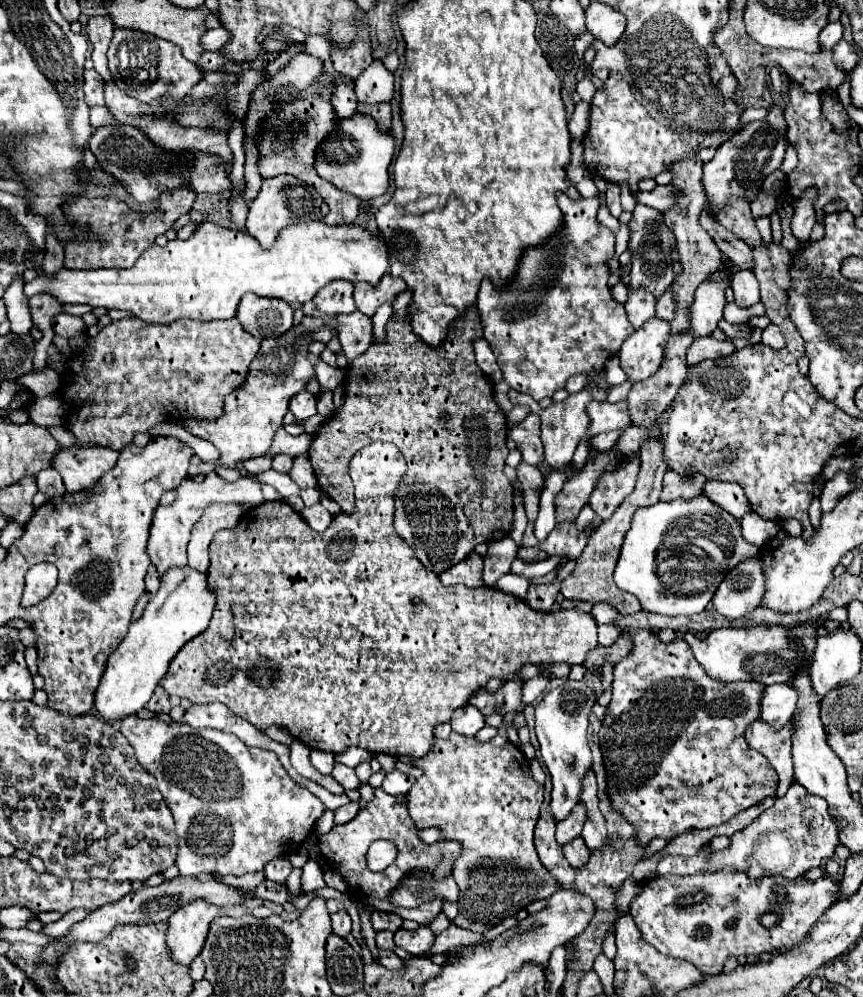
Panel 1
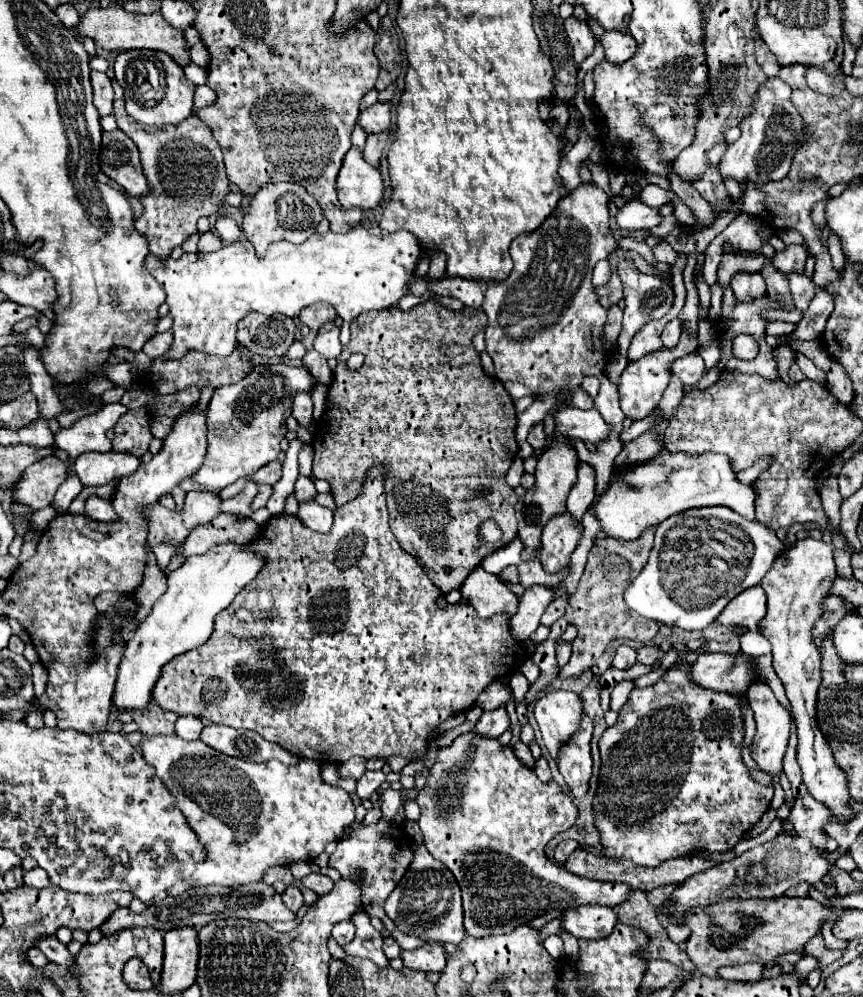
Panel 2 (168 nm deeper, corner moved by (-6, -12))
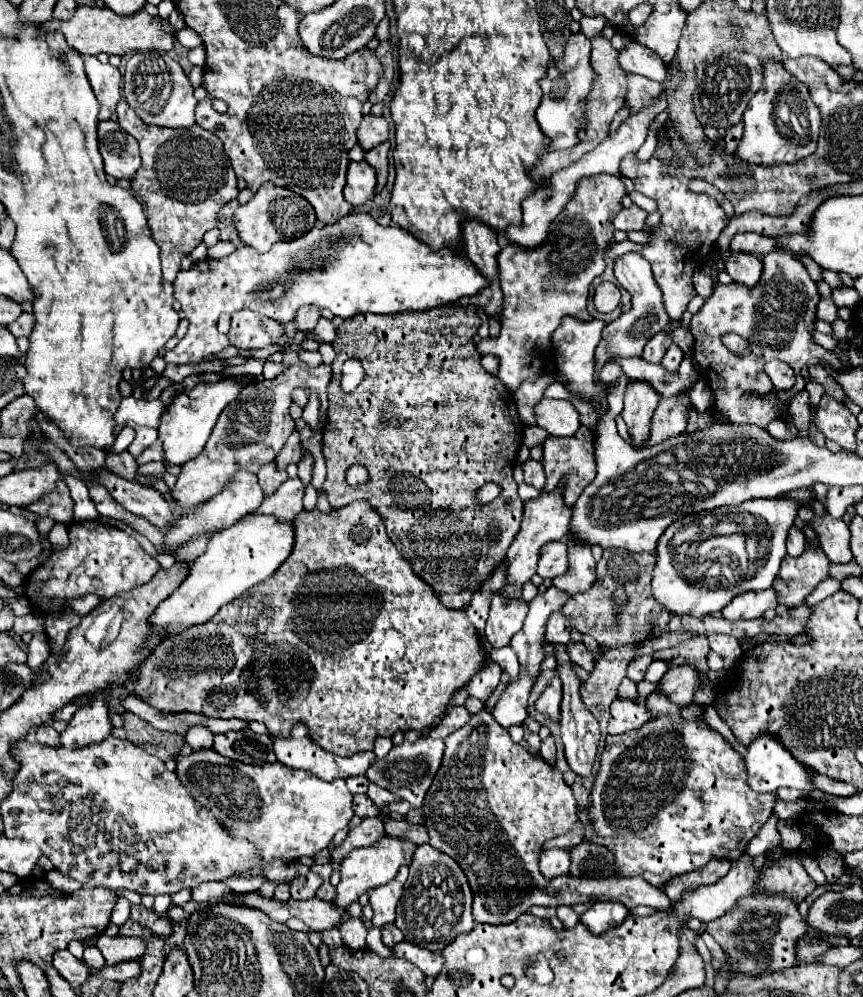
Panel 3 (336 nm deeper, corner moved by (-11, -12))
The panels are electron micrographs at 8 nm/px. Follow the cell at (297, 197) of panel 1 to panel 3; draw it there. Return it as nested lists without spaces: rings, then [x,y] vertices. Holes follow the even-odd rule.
[[[264,184],[248,204],[234,212],[234,224],[238,236],[244,244],[256,248],[258,252],[268,252],[272,244],[284,240],[296,240],[314,228],[316,214],[314,208],[296,192],[288,188],[278,188],[274,184]]]

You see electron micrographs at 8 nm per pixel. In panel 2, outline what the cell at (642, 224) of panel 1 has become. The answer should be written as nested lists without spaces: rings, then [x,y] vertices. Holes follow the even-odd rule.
[[[639,276],[635,284],[625,286],[623,330],[619,334],[619,354],[627,354],[631,338],[647,322],[657,320],[669,312],[673,304],[673,290],[657,276]]]

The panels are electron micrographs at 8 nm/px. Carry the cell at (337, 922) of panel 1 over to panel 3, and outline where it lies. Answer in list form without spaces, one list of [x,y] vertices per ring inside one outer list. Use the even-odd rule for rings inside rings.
[[[350,918],[348,922],[344,922],[340,926],[340,934],[344,944],[352,950],[362,950],[366,946],[366,928],[358,918]]]

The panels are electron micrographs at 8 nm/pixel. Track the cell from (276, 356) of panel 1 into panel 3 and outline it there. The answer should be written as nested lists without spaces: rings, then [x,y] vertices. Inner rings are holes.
[[[296,364],[272,380],[260,380],[258,384],[244,386],[238,392],[238,398],[222,410],[200,456],[188,460],[182,466],[178,482],[172,490],[172,496],[178,500],[178,504],[184,508],[204,504],[204,500],[216,496],[216,492],[220,492],[220,488],[224,488],[228,480],[232,480],[238,468],[258,474],[264,464],[270,464],[276,458],[294,430],[294,420],[288,410],[292,404],[292,392],[296,388],[314,390],[320,402],[328,402],[326,388],[330,384],[330,378],[332,372],[328,364],[320,364],[316,368]]]

